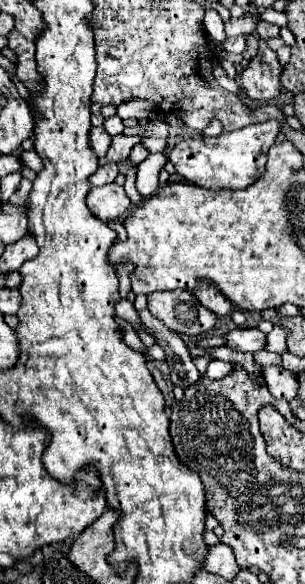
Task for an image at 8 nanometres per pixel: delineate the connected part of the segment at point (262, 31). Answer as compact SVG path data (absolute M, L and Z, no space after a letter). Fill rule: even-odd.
M260 20L260 22L258 22L256 32L261 38L264 38L264 39L280 36L280 28L264 20Z

